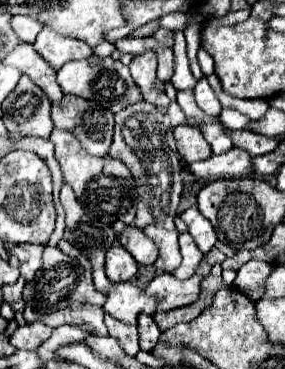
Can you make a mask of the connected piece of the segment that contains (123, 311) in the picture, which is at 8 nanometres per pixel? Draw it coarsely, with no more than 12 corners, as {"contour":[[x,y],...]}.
{"contour":[[93,271],[95,289],[107,295],[103,309],[127,325],[155,313],[155,297],[129,281],[111,283]]}

